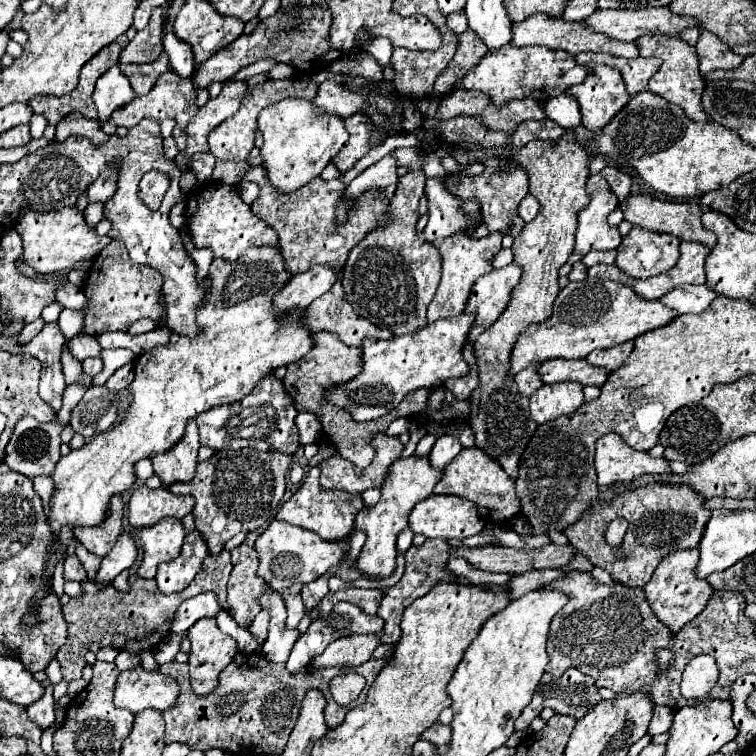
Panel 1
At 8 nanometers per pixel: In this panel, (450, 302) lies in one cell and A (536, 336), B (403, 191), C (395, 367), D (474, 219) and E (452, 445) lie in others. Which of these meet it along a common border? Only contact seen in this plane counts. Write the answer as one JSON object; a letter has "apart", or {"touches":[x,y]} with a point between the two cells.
{"A":"apart","B":{"touches":[437,285]},"C":{"touches":[446,317]},"D":{"touches":[451,235]},"E":"apart"}

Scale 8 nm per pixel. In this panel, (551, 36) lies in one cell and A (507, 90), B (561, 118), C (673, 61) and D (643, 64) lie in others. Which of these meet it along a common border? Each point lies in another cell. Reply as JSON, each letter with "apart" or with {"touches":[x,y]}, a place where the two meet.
{"A":{"touches":[543,46]},"B":"apart","C":{"touches":[638,48]},"D":{"touches":[608,53]}}

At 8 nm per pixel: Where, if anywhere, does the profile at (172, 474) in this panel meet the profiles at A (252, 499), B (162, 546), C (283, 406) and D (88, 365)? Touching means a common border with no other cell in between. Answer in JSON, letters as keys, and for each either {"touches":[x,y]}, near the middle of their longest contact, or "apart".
{"A":{"touches":[185,481]},"B":"apart","C":{"touches":[198,432]},"D":"apart"}

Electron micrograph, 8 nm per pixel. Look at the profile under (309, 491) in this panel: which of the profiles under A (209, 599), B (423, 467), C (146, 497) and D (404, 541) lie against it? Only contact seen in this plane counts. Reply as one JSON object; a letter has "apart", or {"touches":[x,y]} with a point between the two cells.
{"A":"apart","B":{"touches":[355,519]},"C":"apart","D":"apart"}

